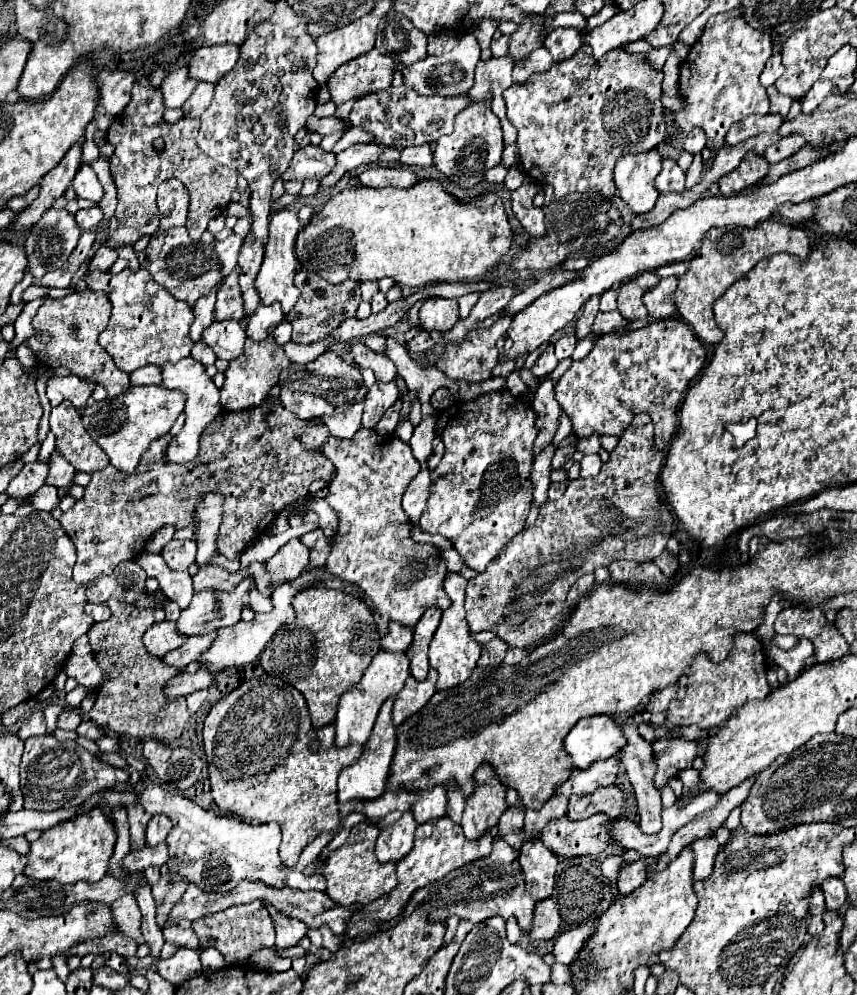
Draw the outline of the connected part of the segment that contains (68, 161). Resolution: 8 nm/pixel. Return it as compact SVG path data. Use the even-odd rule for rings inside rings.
M75 143L67 151L65 159L59 161L59 165L47 173L47 177L41 181L39 197L23 213L17 215L17 221L13 223L15 229L31 227L53 205L53 201L59 199L67 191L67 187L71 185L73 177L77 175L79 167L81 167L81 147L83 147L83 143Z

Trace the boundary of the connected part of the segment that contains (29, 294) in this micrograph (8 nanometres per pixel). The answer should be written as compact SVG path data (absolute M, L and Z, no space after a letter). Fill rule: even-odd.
M35 283L33 285L29 285L25 291L23 291L23 301L35 301L35 299L41 299L41 297L45 297L49 293L49 289L47 287L37 287Z

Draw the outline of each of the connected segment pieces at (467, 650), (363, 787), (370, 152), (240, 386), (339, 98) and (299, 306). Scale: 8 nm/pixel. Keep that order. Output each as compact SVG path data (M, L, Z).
M449 572L445 577L445 593L451 599L451 607L443 611L441 623L429 645L429 665L439 671L437 691L445 691L445 689L457 687L459 683L465 683L465 679L469 679L473 669L477 667L477 659L481 657L481 651L483 651L483 645L473 639L469 623L465 619L464 605L467 583L468 580L459 573Z
M389 697L379 711L379 717L375 721L369 741L363 745L363 755L359 757L359 761L353 767L347 767L339 773L339 781L337 781L339 805L349 803L353 799L377 799L387 789L387 779L389 779L389 771L391 771L395 747L397 747L397 729L391 719L391 707L393 707L393 699Z
M355 143L349 149L337 153L337 165L333 167L333 171L329 175L325 175L321 179L323 187L331 187L335 185L345 173L361 167L361 165L369 165L369 163L395 163L399 161L399 151L395 151L393 147L377 147L373 143Z
M269 335L263 341L245 341L243 355L239 359L229 361L229 367L225 371L225 383L221 387L221 405L225 411L243 411L249 407L259 405L265 395L271 391L271 387L277 383L279 373L289 367L289 359L285 357L285 351L281 345L275 343L273 335Z
M377 49L353 61L347 61L339 69L335 69L331 81L327 81L331 103L341 105L349 99L359 99L367 93L389 87L393 81L393 73L393 59L381 55Z
M299 271L295 275L295 285L299 287L301 297L285 317L293 325L293 341L299 341L299 343L319 341L329 331L333 331L337 327L337 323L341 323L343 319L356 317L361 302L361 291L359 291L357 281L349 279L349 281L341 283L341 285L331 285L329 281L325 281L325 279L321 279L321 277L313 275L313 273Z

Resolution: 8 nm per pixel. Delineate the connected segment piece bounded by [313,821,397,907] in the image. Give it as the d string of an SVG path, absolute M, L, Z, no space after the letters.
M359 823L351 829L347 841L343 847L339 847L337 851L333 851L327 859L325 865L321 867L313 867L315 873L323 873L327 879L327 895L343 905L349 907L351 903L361 903L367 905L371 901L375 901L377 897L381 897L383 893L391 891L397 885L397 877L395 877L395 865L393 863L379 863L373 855L375 851L375 841L377 841L379 829L371 823Z

